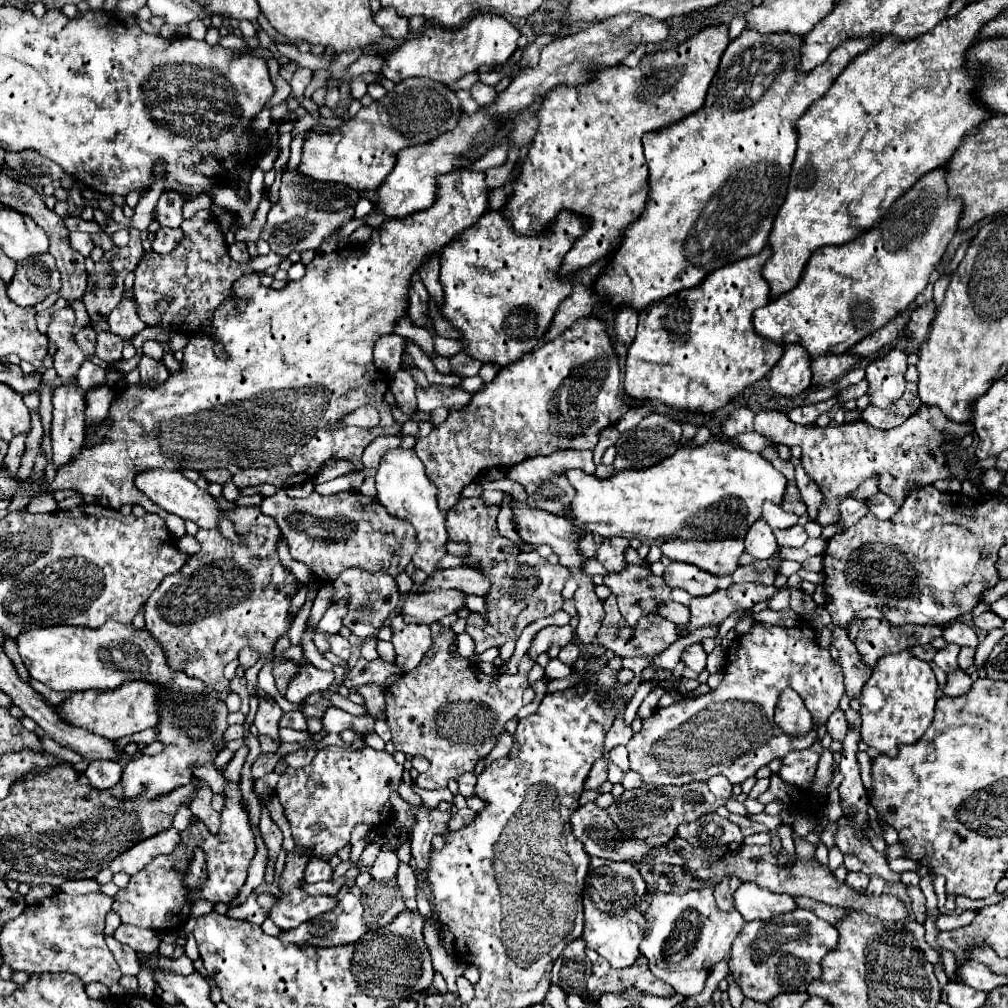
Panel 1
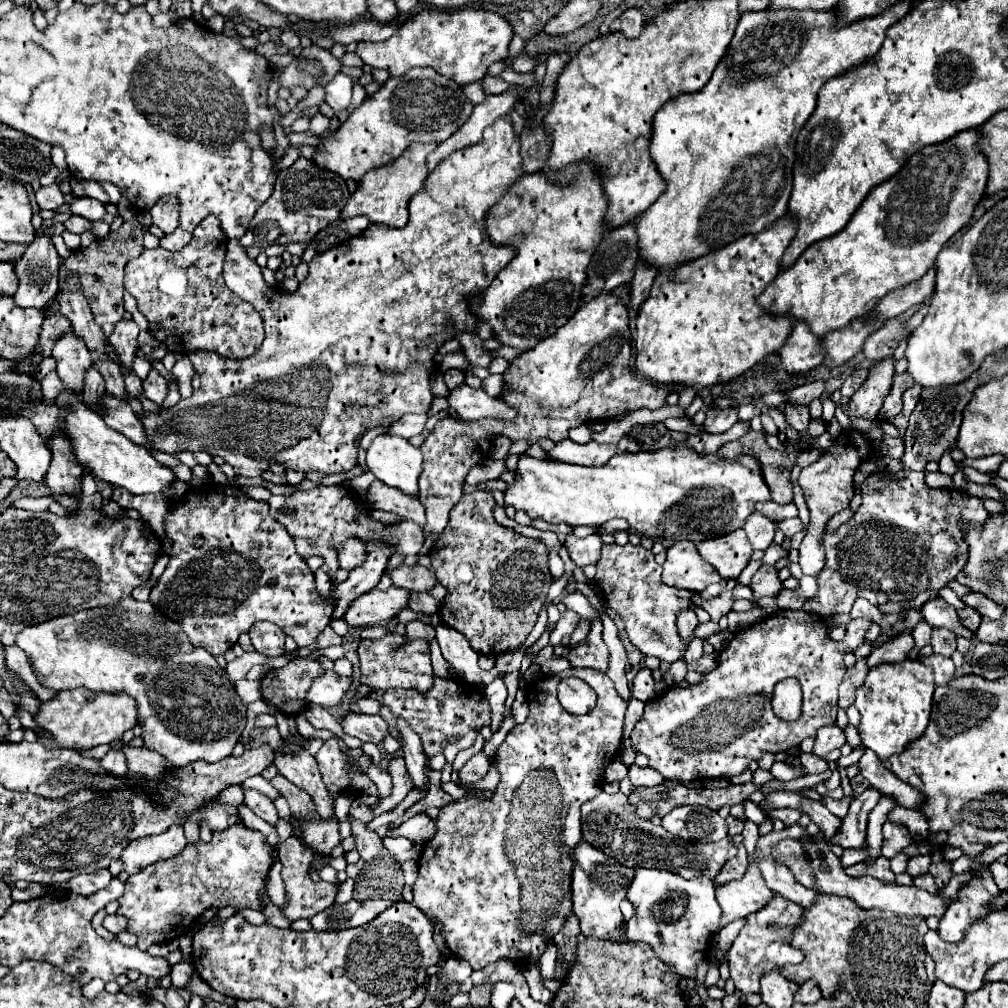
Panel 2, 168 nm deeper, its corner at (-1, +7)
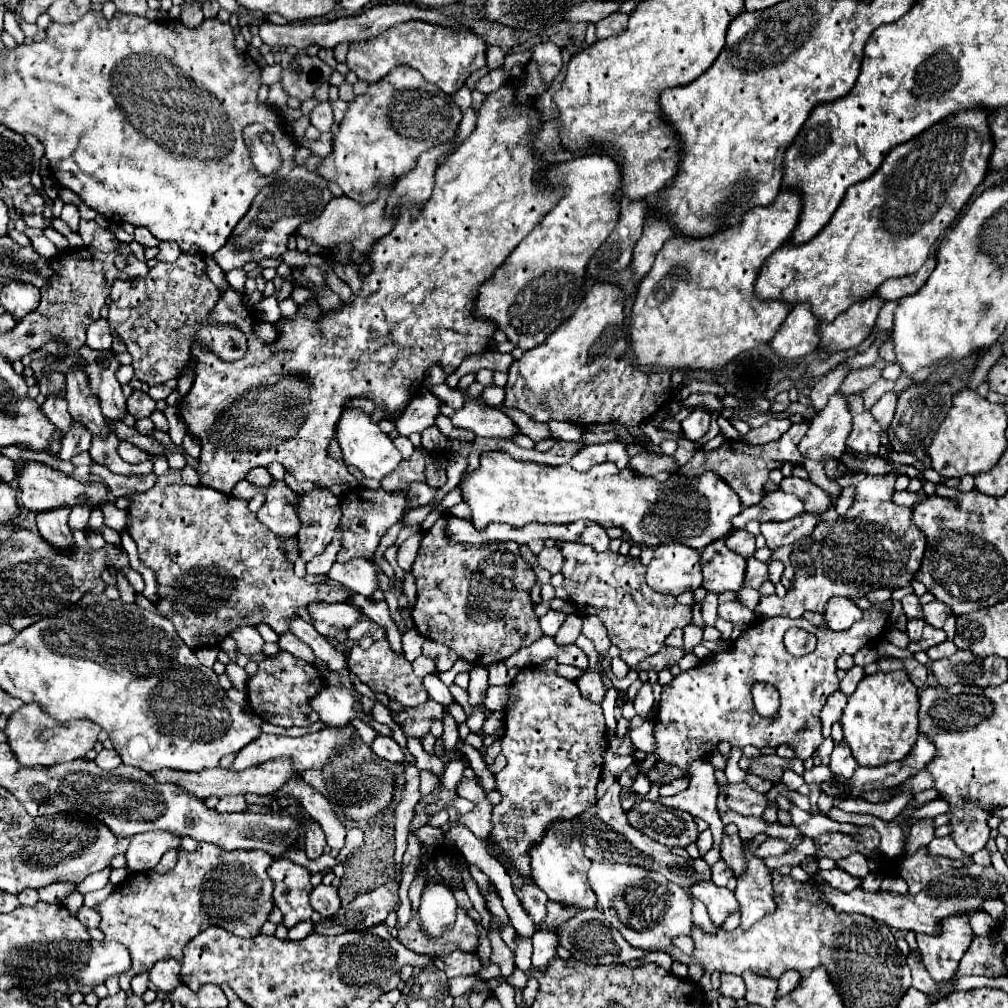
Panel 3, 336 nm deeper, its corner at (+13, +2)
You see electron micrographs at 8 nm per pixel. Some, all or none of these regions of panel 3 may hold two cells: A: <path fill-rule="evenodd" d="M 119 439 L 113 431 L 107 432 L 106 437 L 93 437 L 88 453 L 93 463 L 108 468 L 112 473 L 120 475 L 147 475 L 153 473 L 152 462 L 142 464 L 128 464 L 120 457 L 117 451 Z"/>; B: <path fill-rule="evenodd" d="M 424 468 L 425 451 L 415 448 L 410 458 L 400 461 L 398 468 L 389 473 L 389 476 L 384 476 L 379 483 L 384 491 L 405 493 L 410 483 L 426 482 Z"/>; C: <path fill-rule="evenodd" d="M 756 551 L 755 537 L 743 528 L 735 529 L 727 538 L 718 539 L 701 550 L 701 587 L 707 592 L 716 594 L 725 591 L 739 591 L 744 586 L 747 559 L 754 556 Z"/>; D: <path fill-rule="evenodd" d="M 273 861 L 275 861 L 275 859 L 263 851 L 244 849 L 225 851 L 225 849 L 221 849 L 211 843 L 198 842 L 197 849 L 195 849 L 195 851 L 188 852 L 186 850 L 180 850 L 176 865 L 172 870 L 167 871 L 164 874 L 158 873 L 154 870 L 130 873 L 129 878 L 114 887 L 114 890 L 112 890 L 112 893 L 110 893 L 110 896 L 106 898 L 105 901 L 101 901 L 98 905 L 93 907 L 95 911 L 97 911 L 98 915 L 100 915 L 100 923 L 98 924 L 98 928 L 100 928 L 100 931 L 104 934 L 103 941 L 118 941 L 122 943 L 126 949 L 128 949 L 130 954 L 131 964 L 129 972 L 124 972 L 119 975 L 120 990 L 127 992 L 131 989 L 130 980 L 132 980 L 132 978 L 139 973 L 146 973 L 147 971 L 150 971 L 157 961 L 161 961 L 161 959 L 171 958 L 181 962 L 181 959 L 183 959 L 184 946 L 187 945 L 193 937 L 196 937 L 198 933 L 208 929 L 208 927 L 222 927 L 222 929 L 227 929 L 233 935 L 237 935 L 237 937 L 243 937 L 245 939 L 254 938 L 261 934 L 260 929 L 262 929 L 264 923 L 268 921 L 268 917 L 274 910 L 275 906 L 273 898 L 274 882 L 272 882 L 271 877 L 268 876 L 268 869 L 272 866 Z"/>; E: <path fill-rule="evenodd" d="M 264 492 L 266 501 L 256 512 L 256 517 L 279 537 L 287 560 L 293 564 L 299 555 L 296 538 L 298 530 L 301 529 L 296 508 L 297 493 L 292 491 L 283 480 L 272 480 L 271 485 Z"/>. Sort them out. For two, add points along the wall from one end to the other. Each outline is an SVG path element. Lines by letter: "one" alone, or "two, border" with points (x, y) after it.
A: one
B: one
C: two, border (725, 538), (726, 546), (746, 559)
D: one
E: one

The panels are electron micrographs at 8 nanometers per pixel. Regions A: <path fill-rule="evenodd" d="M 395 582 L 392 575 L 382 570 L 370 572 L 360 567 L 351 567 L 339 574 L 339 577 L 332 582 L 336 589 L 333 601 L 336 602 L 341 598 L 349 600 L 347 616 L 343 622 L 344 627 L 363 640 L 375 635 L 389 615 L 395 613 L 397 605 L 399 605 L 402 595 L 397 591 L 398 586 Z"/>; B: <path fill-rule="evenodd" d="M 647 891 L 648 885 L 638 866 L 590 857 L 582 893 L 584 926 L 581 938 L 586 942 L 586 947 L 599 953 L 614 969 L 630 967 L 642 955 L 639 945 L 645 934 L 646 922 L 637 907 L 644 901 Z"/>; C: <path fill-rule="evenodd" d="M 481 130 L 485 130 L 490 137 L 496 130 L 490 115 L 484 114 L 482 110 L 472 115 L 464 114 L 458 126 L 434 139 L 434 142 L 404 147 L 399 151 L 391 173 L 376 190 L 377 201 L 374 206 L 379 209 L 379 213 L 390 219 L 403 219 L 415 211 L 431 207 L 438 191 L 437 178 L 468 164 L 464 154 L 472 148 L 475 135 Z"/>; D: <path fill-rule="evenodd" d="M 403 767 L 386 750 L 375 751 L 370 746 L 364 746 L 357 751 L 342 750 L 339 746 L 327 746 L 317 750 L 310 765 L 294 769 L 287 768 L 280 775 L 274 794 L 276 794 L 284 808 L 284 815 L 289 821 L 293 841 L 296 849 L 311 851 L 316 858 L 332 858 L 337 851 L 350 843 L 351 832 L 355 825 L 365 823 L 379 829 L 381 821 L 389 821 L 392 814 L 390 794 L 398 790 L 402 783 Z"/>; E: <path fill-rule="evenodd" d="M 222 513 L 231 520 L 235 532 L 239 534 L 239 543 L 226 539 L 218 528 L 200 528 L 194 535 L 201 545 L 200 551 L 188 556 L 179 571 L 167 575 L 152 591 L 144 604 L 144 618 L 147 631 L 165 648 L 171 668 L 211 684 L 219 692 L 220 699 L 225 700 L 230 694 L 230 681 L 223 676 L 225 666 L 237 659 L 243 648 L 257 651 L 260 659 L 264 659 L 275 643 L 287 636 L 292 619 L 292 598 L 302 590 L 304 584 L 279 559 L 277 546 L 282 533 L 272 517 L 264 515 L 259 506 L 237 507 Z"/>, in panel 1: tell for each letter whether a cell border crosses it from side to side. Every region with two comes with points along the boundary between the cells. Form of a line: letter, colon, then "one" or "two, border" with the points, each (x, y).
A: one
B: one
C: one
D: one
E: one

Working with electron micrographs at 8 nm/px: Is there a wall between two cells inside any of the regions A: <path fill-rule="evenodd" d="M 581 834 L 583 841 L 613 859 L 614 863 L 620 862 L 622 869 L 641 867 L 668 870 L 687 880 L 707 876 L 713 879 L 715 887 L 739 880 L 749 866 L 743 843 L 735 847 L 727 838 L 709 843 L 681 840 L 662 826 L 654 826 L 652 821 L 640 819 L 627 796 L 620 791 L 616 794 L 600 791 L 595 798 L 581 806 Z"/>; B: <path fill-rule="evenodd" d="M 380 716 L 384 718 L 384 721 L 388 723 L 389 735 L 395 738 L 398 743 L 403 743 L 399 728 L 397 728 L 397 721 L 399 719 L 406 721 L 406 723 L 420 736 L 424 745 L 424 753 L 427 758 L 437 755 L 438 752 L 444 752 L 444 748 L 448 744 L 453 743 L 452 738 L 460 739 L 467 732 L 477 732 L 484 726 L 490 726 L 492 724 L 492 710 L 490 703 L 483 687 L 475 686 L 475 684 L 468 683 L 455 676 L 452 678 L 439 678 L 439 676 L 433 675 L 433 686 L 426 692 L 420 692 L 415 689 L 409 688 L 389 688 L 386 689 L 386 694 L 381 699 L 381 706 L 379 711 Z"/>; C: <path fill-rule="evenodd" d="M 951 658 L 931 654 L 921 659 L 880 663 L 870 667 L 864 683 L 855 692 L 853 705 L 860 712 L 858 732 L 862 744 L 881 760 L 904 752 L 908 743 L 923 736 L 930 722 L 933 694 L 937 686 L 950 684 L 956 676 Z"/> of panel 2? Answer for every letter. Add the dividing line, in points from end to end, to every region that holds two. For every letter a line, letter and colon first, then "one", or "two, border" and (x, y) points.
A: two, border (735, 847), (736, 852), (716, 872), (714, 879)
B: one
C: two, border (921, 659), (932, 670), (936, 687)

